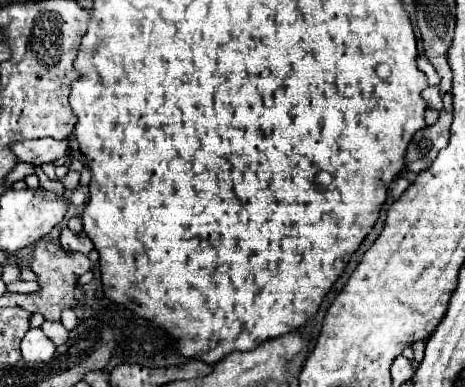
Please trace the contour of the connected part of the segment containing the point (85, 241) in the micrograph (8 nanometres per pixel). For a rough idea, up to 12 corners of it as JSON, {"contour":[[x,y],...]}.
{"contour":[[61,228],[61,246],[67,252],[89,254],[93,242],[85,232]]}

